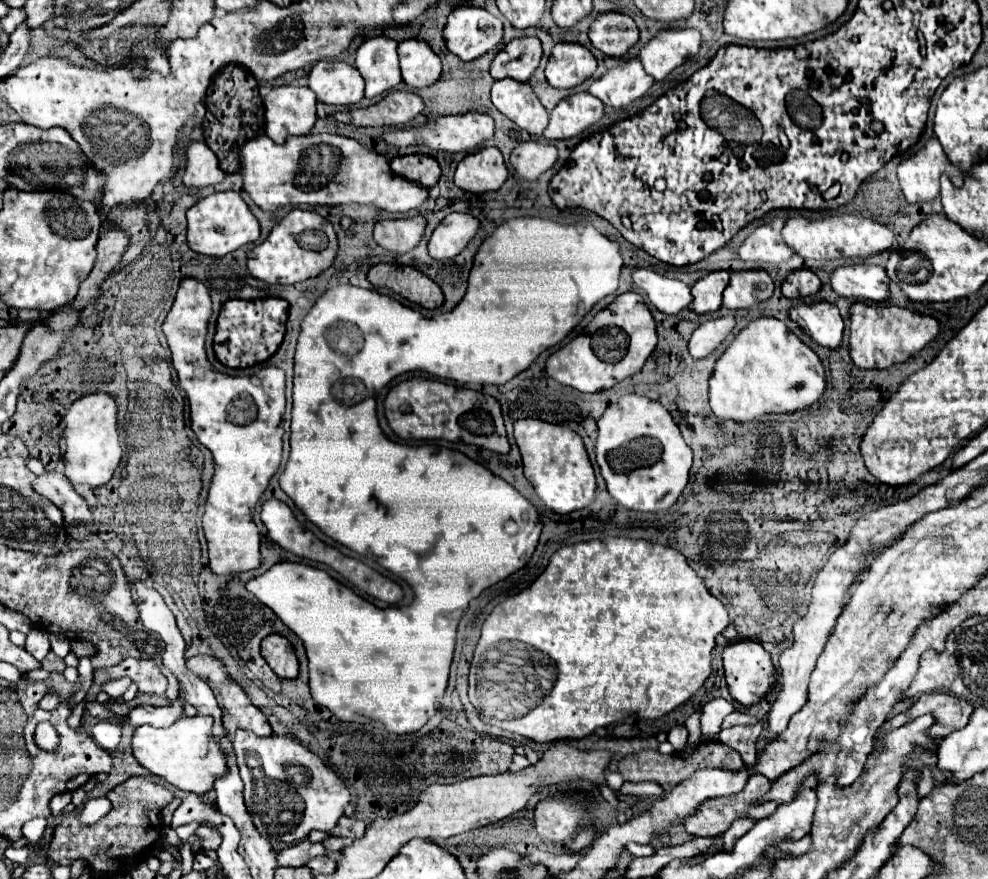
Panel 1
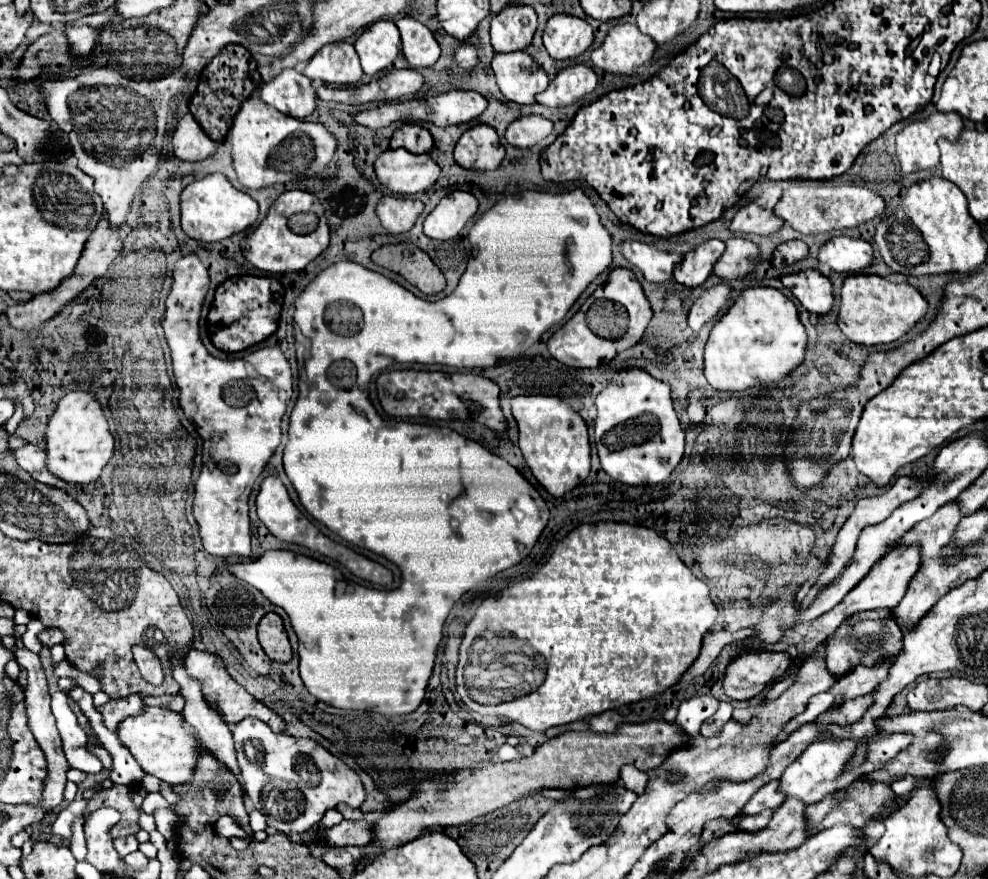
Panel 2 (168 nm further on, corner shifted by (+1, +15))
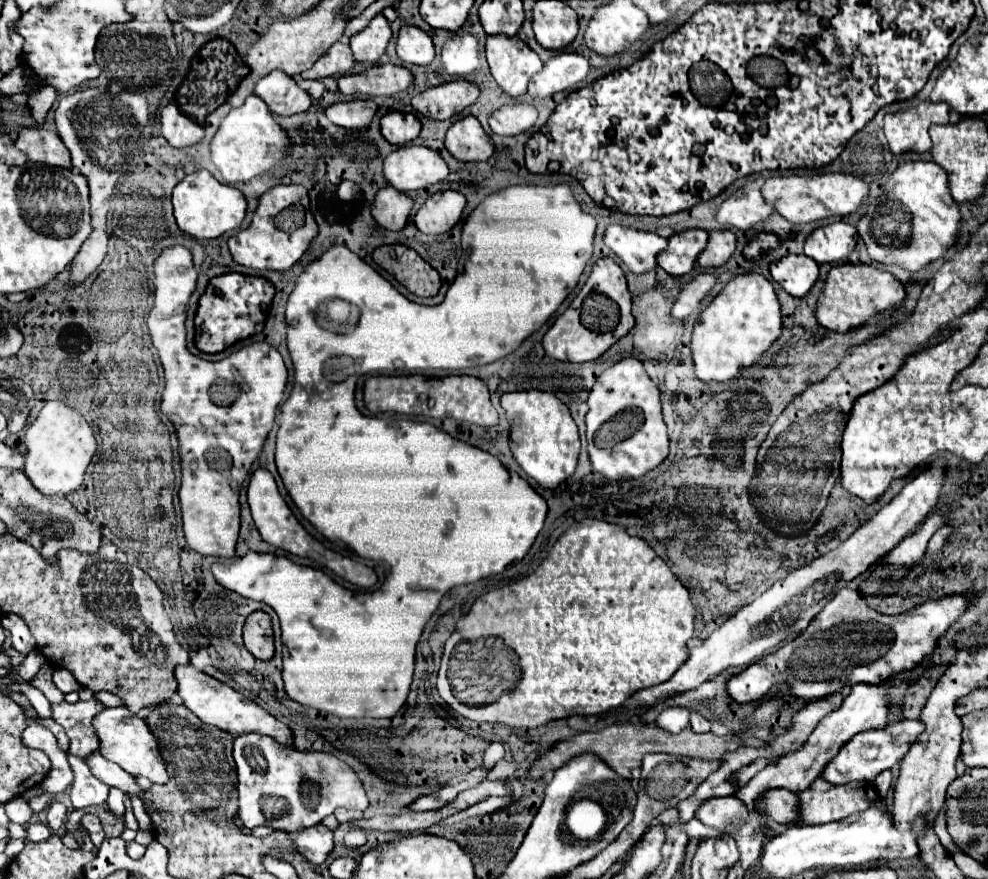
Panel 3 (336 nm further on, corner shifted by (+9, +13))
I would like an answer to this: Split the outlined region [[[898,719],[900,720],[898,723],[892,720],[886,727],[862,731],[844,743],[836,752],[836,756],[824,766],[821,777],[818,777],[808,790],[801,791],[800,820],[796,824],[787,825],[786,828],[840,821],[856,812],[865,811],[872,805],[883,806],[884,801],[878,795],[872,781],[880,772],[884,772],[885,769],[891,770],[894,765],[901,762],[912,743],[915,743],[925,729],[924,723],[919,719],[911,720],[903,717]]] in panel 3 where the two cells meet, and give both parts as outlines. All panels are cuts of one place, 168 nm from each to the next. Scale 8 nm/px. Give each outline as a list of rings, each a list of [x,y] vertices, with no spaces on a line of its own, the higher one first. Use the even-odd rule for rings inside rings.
[[[903,717],[898,718],[900,721],[894,723],[890,721],[886,727],[862,731],[854,735],[852,739],[844,743],[843,747],[836,752],[828,765],[824,766],[824,772],[821,774],[822,779],[826,779],[834,785],[840,785],[850,782],[872,782],[880,772],[886,769],[892,769],[894,765],[904,758],[907,751],[910,750],[912,743],[919,738],[920,733],[925,729],[924,723],[919,719],[911,720]]]
[[[818,777],[816,782],[806,791],[801,791],[800,798],[800,820],[796,824],[789,824],[790,827],[803,827],[809,825],[820,825],[833,821],[840,821],[856,814],[856,812],[865,811],[872,805],[883,806],[884,801],[878,795],[872,782],[850,782],[840,785],[834,785],[822,777]]]

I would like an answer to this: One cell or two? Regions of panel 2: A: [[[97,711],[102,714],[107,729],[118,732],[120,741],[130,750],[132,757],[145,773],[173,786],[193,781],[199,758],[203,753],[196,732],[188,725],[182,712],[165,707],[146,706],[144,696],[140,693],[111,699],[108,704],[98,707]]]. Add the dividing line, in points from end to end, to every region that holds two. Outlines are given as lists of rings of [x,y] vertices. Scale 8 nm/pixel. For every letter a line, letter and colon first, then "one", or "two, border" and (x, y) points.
A: two, border (146, 706), (142, 713), (126, 717), (117, 726), (117, 730)

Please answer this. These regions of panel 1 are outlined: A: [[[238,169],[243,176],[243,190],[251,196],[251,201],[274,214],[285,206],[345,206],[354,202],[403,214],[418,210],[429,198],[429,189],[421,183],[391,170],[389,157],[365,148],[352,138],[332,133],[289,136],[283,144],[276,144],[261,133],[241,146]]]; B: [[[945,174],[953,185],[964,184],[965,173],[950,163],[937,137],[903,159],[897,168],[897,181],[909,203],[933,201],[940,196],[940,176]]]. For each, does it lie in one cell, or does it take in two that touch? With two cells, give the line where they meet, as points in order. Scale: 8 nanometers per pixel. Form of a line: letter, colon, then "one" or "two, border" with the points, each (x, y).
A: one
B: one

